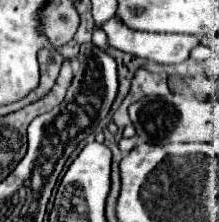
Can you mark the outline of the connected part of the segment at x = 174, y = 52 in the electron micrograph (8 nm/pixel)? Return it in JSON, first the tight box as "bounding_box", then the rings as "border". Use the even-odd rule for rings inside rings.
{"bounding_box":[92,16,200,64],"border":[[[112,16],[110,20],[106,20],[100,28],[102,30],[95,29],[92,33],[92,43],[98,48],[108,50],[108,42],[110,42],[112,48],[118,48],[122,52],[128,52],[128,54],[134,54],[134,56],[140,56],[140,58],[146,58],[146,60],[152,60],[152,62],[158,62],[158,64],[184,62],[190,56],[192,48],[200,44],[200,40],[196,36],[188,36],[188,34],[152,34],[152,32],[132,30],[118,16]],[[106,34],[108,34],[108,41]]]}

